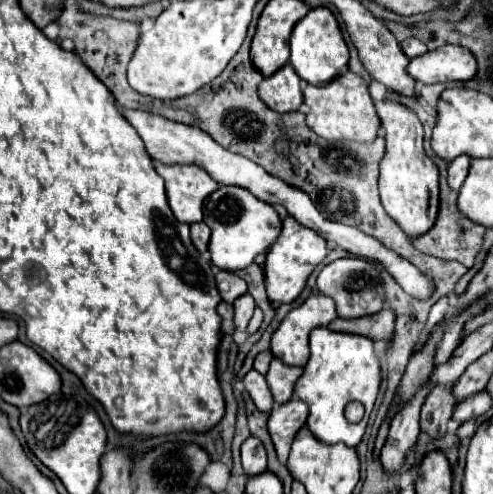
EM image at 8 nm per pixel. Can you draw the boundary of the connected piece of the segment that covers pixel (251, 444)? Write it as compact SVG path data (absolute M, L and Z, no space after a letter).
M248 437L242 443L242 467L250 477L266 471L266 451L256 437Z

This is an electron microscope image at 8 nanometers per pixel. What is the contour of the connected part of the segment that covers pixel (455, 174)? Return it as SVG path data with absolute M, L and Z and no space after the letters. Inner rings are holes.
M460 155L460 157L456 157L450 165L448 165L448 185L452 187L452 189L460 189L462 187L462 183L464 183L464 179L466 179L466 175L468 175L468 169L470 169L470 157L468 155Z

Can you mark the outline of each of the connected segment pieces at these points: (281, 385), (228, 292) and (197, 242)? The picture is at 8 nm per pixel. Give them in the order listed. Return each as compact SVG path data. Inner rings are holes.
M272 359L270 371L266 373L266 383L276 403L286 403L292 397L292 385L302 375L302 367L290 367L278 359Z
M220 271L216 275L216 285L218 285L220 297L226 303L232 303L234 299L238 299L240 295L244 295L248 291L246 281L242 277L238 277L236 273L230 273L230 271Z
M192 223L190 225L190 235L192 235L192 243L200 253L206 253L208 249L208 239L210 239L210 227L206 223Z

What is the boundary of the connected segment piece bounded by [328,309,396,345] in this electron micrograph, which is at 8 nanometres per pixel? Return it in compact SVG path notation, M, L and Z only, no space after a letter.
M382 309L378 315L368 315L360 319L334 319L328 329L340 331L340 333L358 333L364 337L370 337L372 341L386 341L390 345L390 337L394 333L396 315L390 309Z

